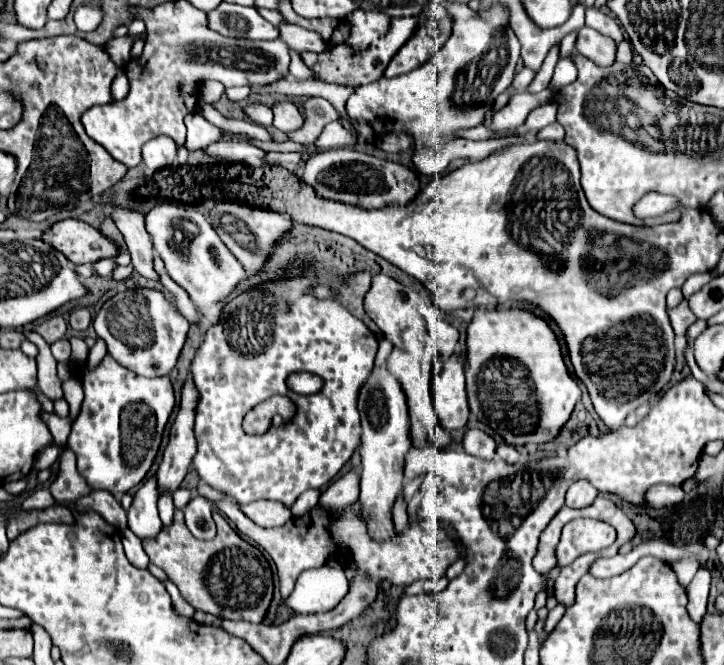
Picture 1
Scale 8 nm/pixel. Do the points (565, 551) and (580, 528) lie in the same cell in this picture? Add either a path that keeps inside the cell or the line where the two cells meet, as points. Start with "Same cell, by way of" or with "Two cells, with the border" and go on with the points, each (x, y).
Same cell, by way of (567, 528)

